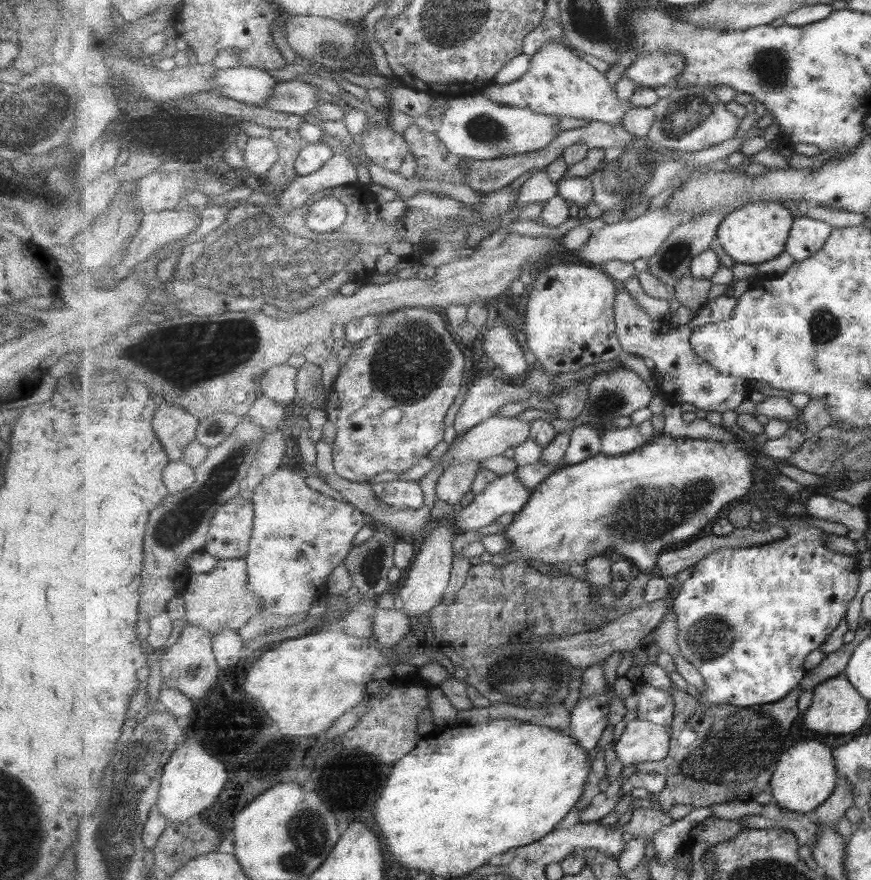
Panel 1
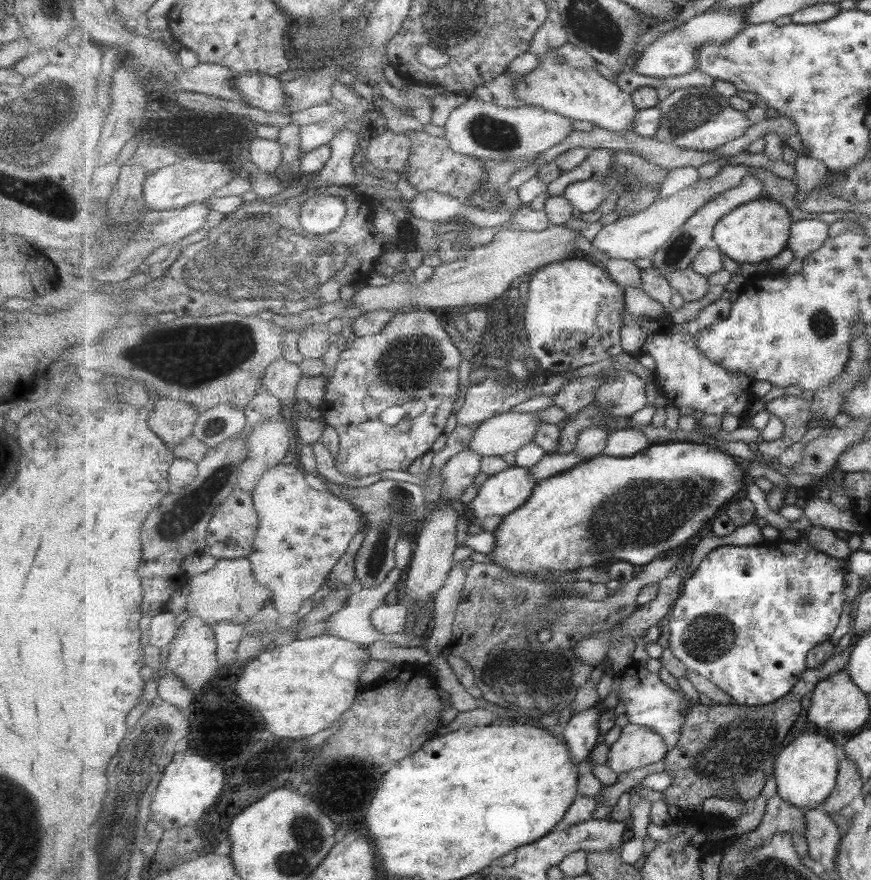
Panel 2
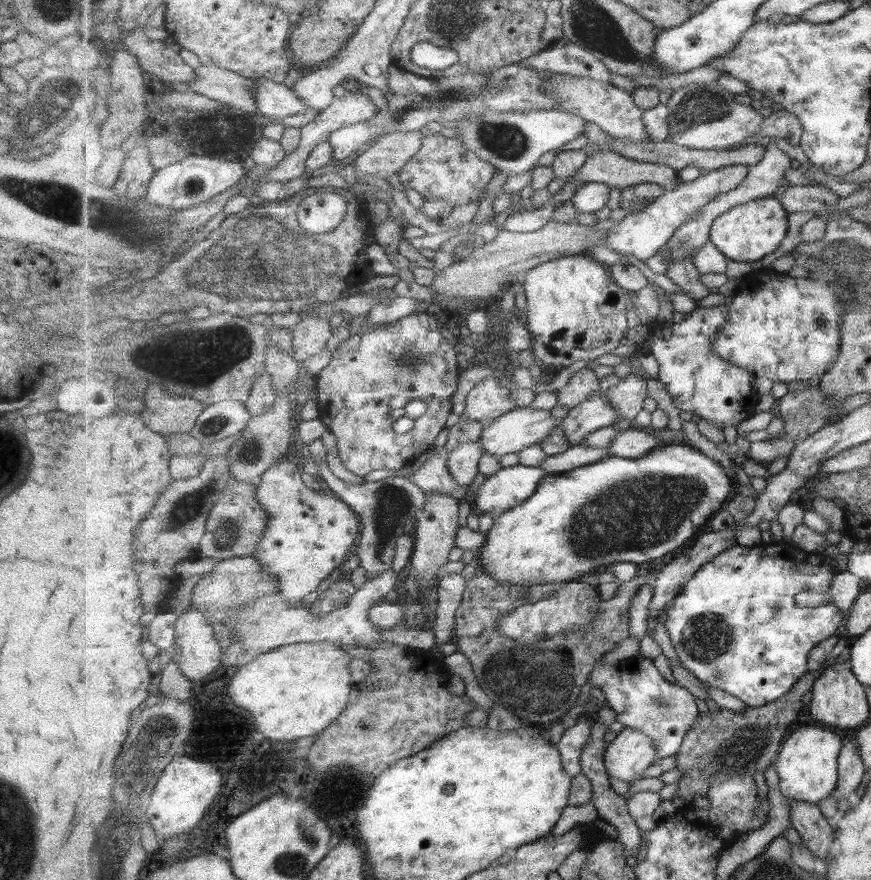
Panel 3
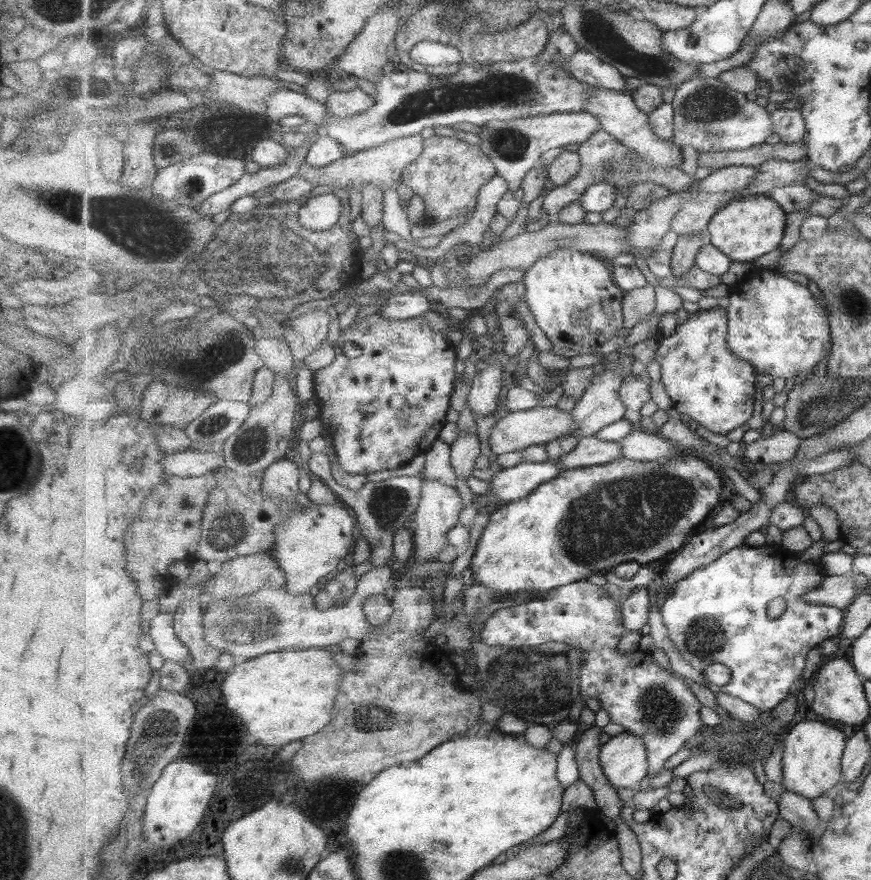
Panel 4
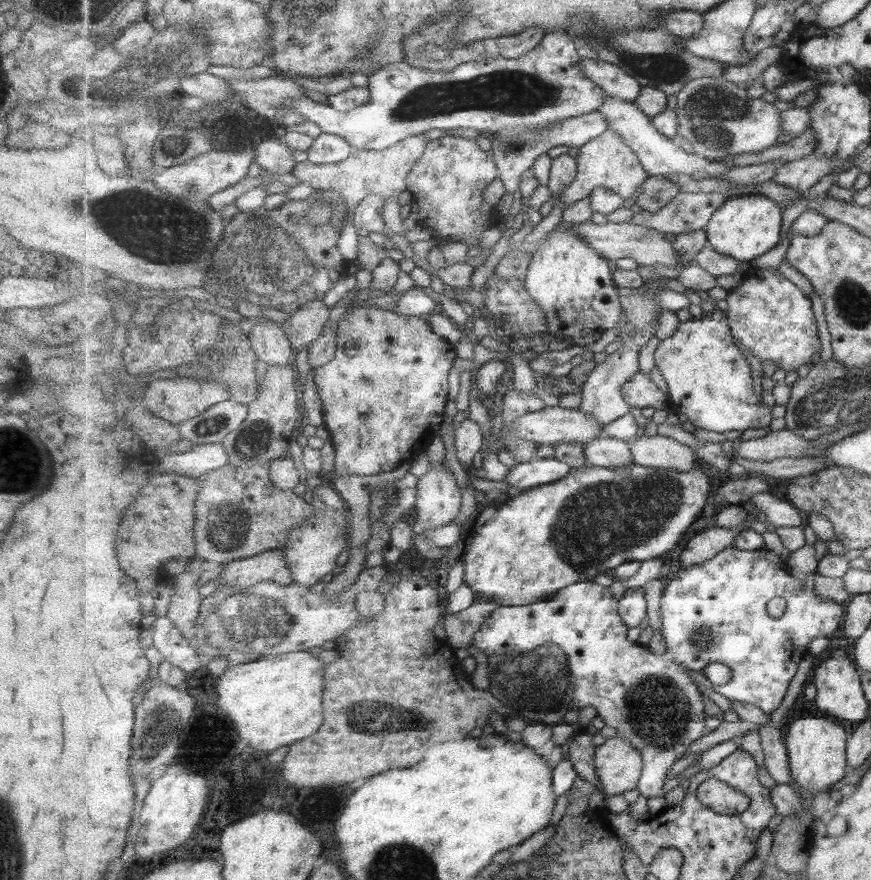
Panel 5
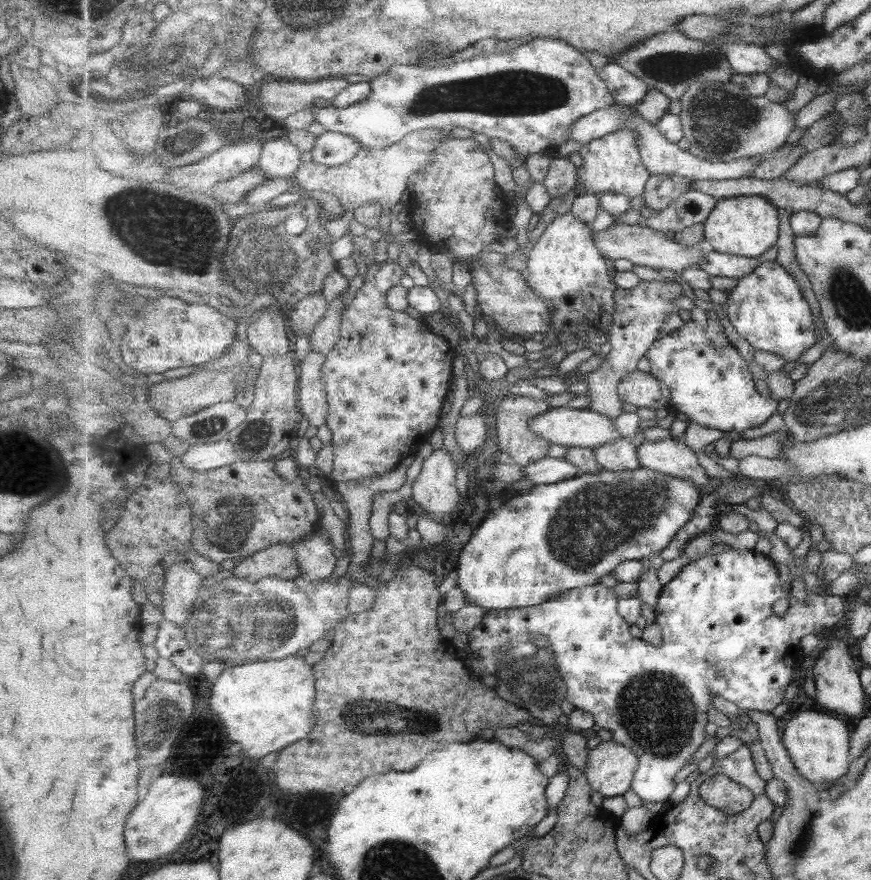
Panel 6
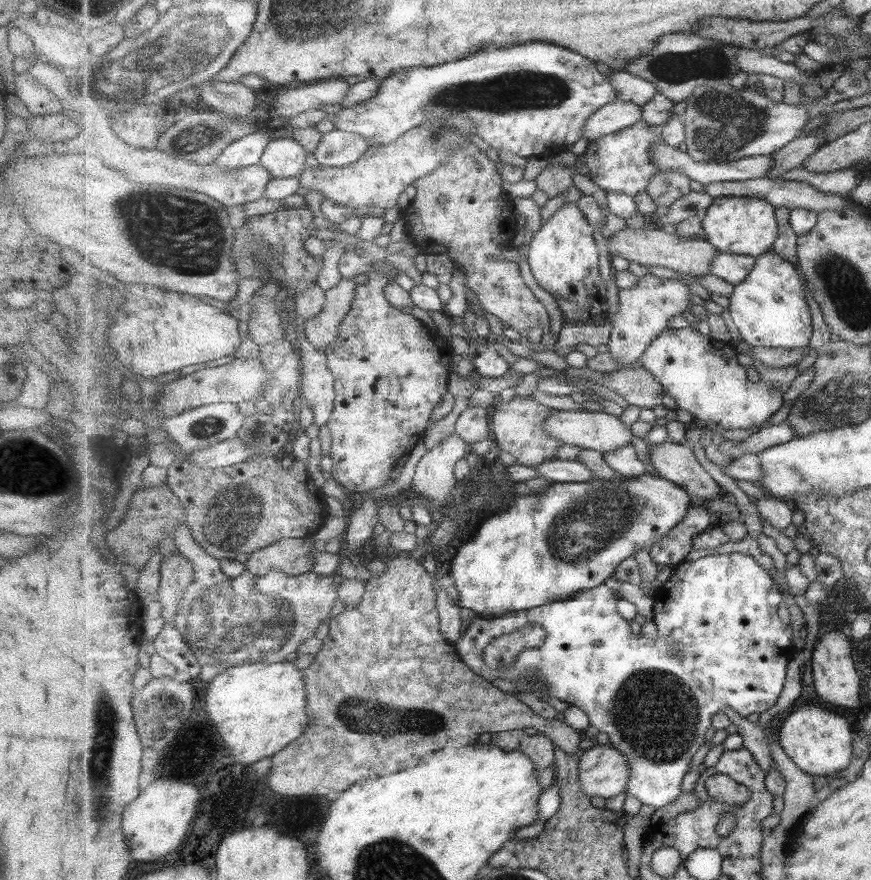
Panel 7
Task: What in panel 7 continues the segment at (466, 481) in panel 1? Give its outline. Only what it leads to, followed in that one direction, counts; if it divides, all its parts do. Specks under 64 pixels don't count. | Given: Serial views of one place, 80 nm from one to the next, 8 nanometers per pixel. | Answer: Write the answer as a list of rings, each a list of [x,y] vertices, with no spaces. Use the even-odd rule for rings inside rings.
[[[475,405],[474,407],[469,406],[465,412],[462,412],[456,424],[456,433],[468,446],[489,438],[492,425],[492,423],[489,422],[489,413],[491,411],[489,408]]]

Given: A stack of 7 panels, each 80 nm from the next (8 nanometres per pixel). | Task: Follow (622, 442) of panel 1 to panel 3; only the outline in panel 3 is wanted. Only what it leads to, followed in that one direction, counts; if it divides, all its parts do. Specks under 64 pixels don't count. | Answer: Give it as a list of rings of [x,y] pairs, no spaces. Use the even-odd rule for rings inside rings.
[[[631,427],[621,431],[610,444],[610,454],[628,459],[647,456],[656,448],[663,446],[659,437],[649,429]]]

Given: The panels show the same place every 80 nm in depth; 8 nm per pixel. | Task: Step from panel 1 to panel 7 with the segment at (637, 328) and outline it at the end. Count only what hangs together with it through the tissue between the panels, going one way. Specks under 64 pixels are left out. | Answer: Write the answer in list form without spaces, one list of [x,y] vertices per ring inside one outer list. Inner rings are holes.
[[[693,325],[685,328],[666,329],[657,335],[657,340],[647,348],[645,354],[641,354],[642,368],[648,370],[657,379],[657,382],[665,388],[675,402],[675,405],[685,412],[689,412],[693,419],[700,424],[717,424],[725,430],[737,430],[737,428],[755,428],[761,426],[783,406],[783,392],[776,382],[770,382],[765,378],[757,382],[751,382],[749,372],[745,366],[739,364],[739,353],[731,346],[731,343],[715,340],[709,336],[703,336],[694,329]]]

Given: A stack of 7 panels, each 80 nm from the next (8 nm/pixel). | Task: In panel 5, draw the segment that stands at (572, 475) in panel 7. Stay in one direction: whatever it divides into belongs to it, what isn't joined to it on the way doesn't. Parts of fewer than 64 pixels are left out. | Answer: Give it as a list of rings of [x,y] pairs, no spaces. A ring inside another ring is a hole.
[[[554,456],[544,459],[533,458],[529,462],[512,467],[504,481],[517,491],[515,494],[525,494],[532,488],[564,479],[572,470],[569,464],[557,460]]]

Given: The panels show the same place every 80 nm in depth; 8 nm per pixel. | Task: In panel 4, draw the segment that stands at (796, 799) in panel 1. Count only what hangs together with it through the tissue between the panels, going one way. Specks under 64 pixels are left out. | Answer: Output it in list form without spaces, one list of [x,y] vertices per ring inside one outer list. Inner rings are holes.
[[[820,719],[794,725],[783,743],[783,785],[786,790],[815,800],[827,794],[835,784],[843,783],[843,758],[849,735],[844,727]]]

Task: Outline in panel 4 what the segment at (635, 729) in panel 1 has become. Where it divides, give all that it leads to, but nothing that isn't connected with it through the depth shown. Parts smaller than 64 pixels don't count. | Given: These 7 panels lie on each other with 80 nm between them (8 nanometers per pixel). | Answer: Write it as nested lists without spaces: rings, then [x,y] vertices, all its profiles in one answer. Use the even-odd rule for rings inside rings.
[[[625,731],[619,733],[602,745],[600,759],[603,770],[616,789],[630,788],[634,792],[643,790],[641,789],[641,780],[649,774],[650,769],[649,749],[643,738]]]

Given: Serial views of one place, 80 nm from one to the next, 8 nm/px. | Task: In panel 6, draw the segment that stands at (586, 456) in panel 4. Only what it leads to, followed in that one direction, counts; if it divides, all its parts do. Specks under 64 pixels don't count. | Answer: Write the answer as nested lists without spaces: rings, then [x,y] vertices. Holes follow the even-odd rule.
[[[617,439],[594,448],[597,462],[607,470],[623,472],[637,470],[640,466],[638,446],[630,439]]]

